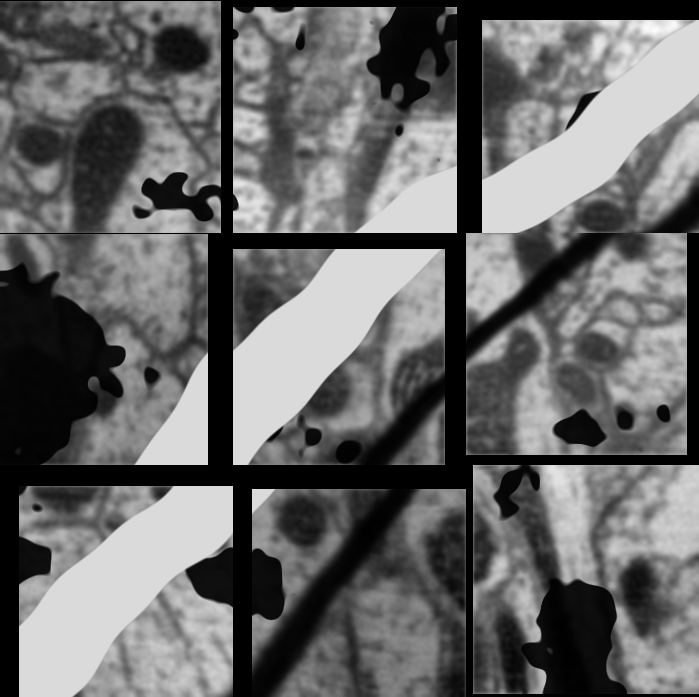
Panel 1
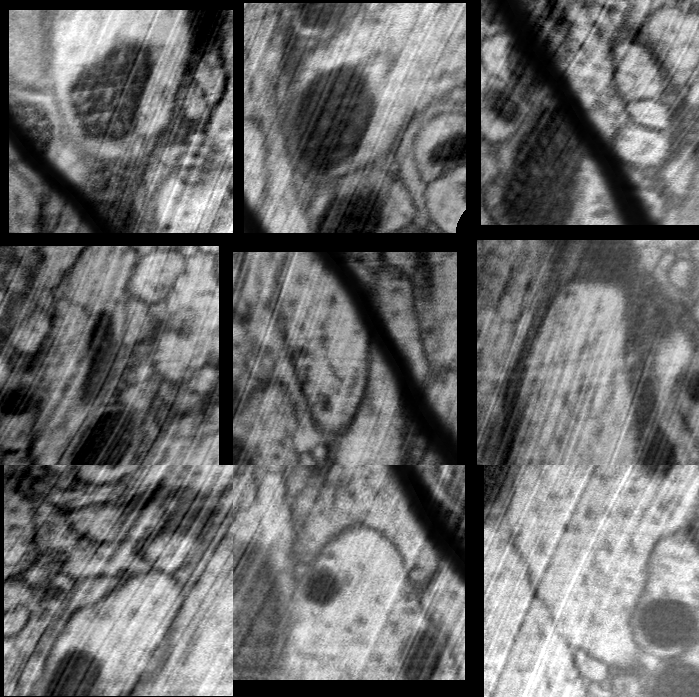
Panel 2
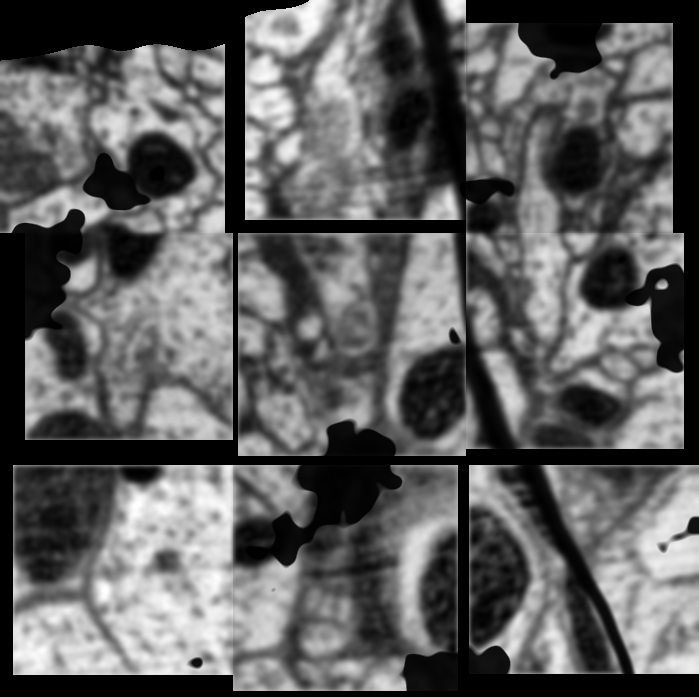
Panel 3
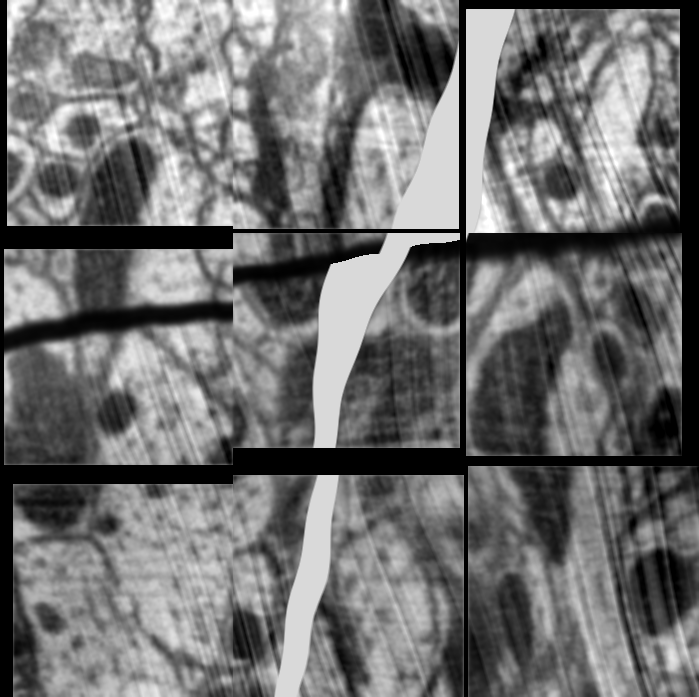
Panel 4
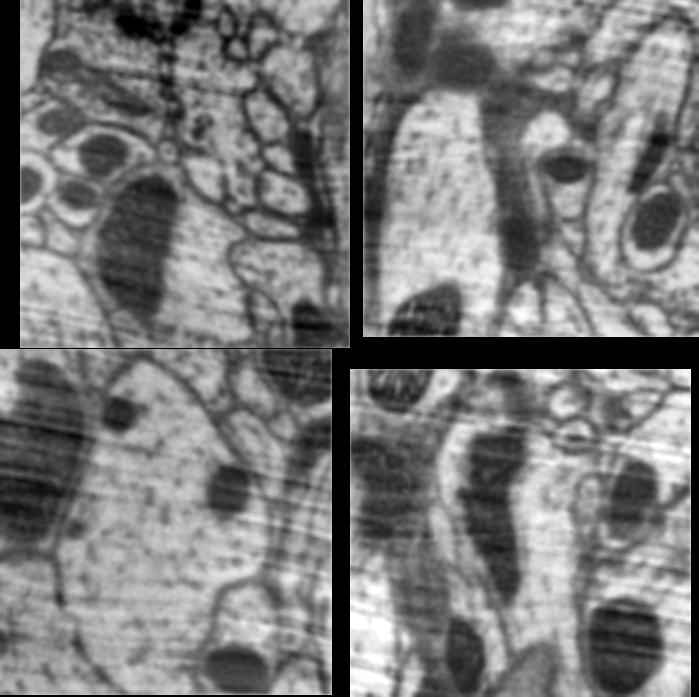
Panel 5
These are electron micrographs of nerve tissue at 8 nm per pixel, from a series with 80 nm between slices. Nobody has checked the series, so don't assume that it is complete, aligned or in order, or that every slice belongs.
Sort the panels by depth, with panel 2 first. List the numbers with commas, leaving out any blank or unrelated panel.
2, 5, 4, 1, 3

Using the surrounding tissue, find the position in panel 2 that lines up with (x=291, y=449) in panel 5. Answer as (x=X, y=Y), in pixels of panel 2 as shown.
(x=39, y=188)

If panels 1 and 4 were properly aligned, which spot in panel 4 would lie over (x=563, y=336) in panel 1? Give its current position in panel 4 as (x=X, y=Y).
(x=595, y=289)

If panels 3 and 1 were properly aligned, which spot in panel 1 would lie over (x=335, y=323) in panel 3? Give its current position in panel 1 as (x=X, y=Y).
(x=287, y=258)

